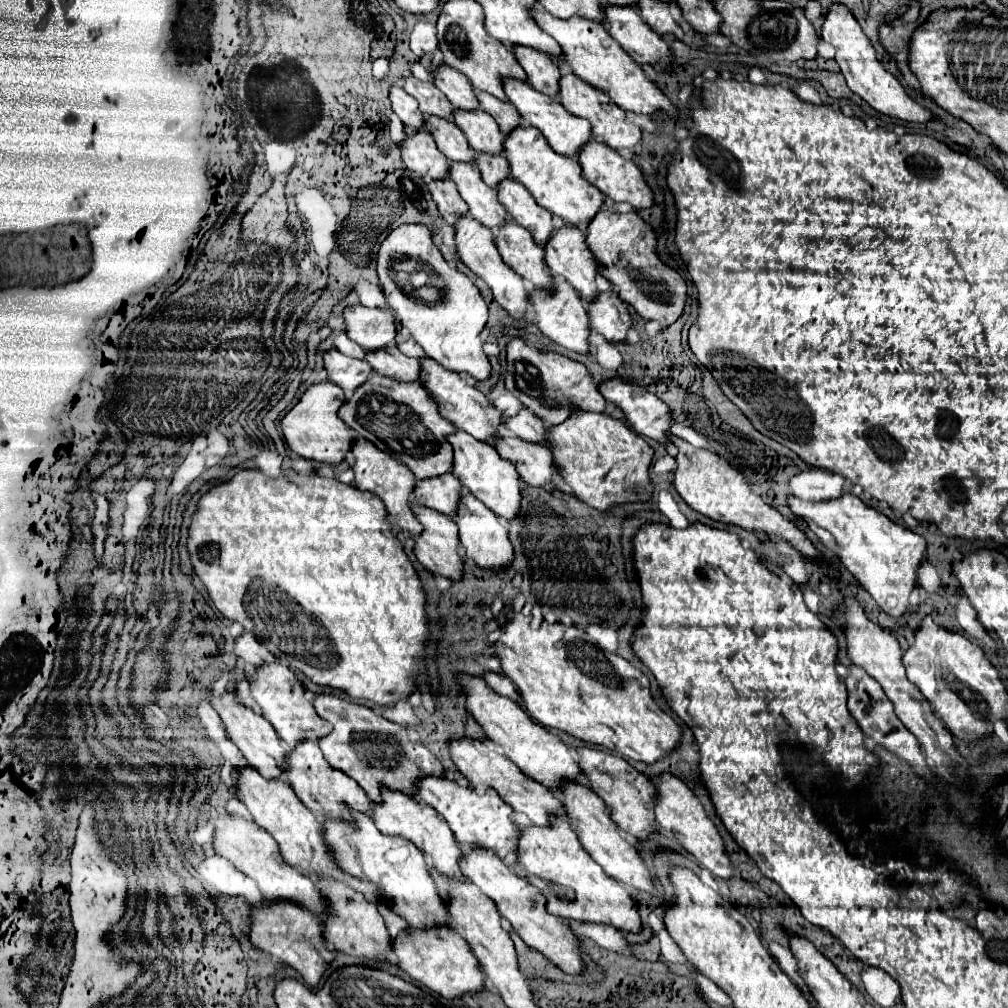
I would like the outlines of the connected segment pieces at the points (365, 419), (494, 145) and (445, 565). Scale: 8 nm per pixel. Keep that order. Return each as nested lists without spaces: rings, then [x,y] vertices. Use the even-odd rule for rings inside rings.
[[[371,374],[365,386],[359,386],[349,398],[345,398],[339,416],[361,438],[403,462],[419,480],[451,470],[453,448],[445,436],[457,428],[441,418],[435,400],[429,398],[427,390],[419,382],[393,382],[393,378]]]
[[[453,110],[453,122],[463,130],[469,144],[487,154],[503,150],[503,134],[493,118],[481,110]]]
[[[411,502],[411,510],[423,524],[423,532],[415,536],[415,556],[429,570],[445,578],[461,578],[463,562],[457,554],[457,526],[451,516],[433,508]]]

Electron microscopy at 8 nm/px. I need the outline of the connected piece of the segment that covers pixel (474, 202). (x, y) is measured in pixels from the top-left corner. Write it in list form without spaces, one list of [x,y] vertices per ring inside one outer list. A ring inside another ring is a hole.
[[[451,162],[449,176],[457,184],[457,190],[473,218],[487,228],[495,228],[505,222],[507,212],[501,208],[497,192],[481,180],[475,166],[469,166],[467,162]]]

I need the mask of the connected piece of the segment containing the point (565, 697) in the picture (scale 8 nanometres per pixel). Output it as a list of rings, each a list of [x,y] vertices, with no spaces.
[[[503,608],[499,618],[501,616],[505,616],[505,622],[499,622],[501,638],[493,642],[495,656],[501,662],[503,674],[517,686],[521,704],[531,718],[543,726],[573,734],[583,742],[599,744],[601,748],[607,748],[623,758],[643,760],[647,764],[653,764],[657,758],[665,758],[679,744],[681,728],[655,704],[649,690],[649,678],[621,656],[603,652],[595,644],[587,642],[583,636],[583,626],[541,622],[539,628],[533,628],[527,616],[523,612],[515,612],[513,608]]]

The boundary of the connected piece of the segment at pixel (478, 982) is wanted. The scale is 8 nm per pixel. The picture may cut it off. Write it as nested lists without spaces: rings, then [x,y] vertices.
[[[437,926],[433,930],[407,928],[393,938],[391,950],[397,956],[399,968],[405,970],[415,982],[419,982],[419,985],[431,990],[432,993],[445,998],[455,998],[485,988],[481,972],[477,970],[477,960],[471,954],[465,938],[461,938],[461,934],[457,932],[457,928],[451,926]]]

